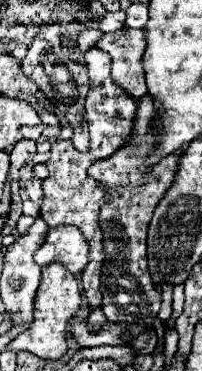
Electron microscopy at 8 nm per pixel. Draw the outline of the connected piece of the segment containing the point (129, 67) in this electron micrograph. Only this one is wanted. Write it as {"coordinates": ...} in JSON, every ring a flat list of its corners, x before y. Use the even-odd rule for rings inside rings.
{"coordinates":[[121,27,115,33,103,35,95,43,95,47,111,57,113,83,139,101,147,93,143,63,141,63,143,49,145,49,144,29]]}

